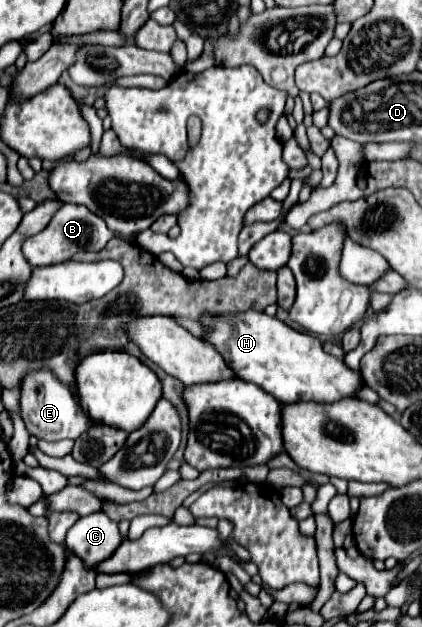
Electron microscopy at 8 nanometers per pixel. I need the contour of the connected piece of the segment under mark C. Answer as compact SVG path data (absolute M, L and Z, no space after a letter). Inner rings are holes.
M92 512L80 518L66 536L66 548L84 556L88 566L96 566L100 560L106 560L116 546L120 546L122 534L118 524L112 522L104 512Z

